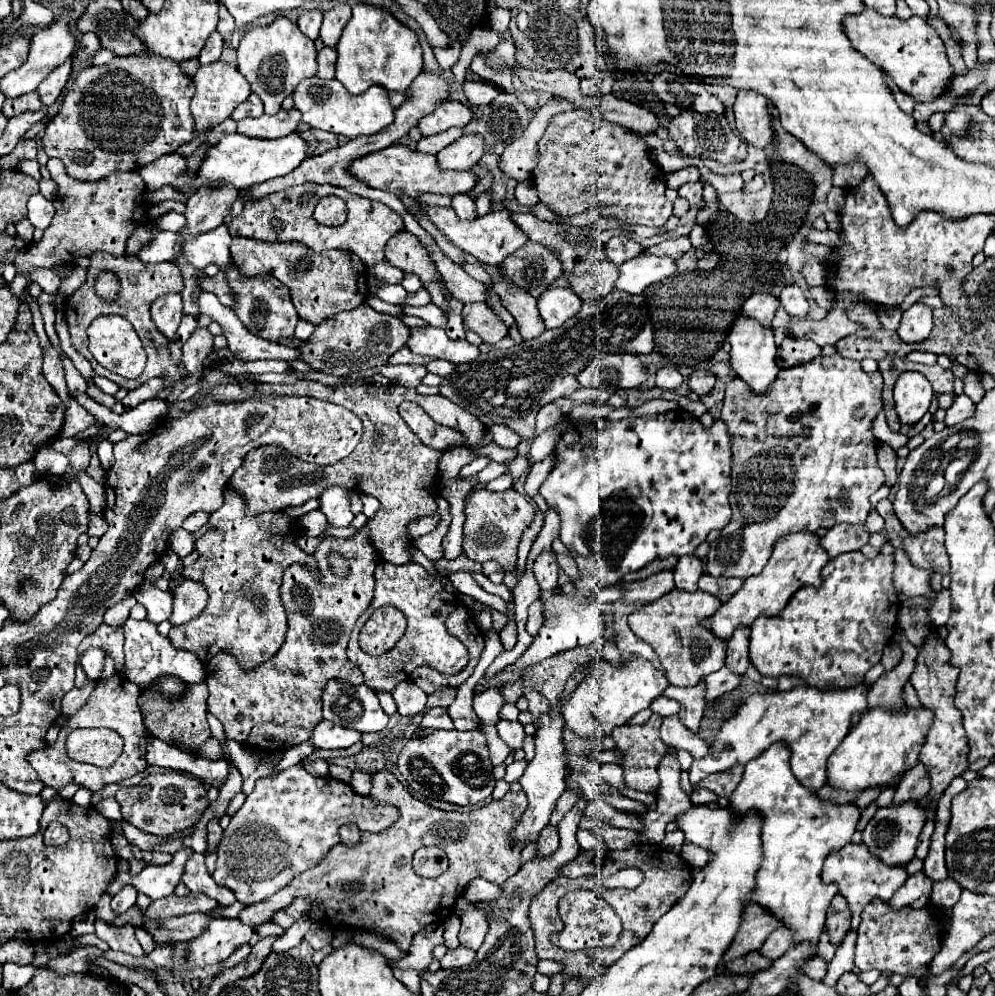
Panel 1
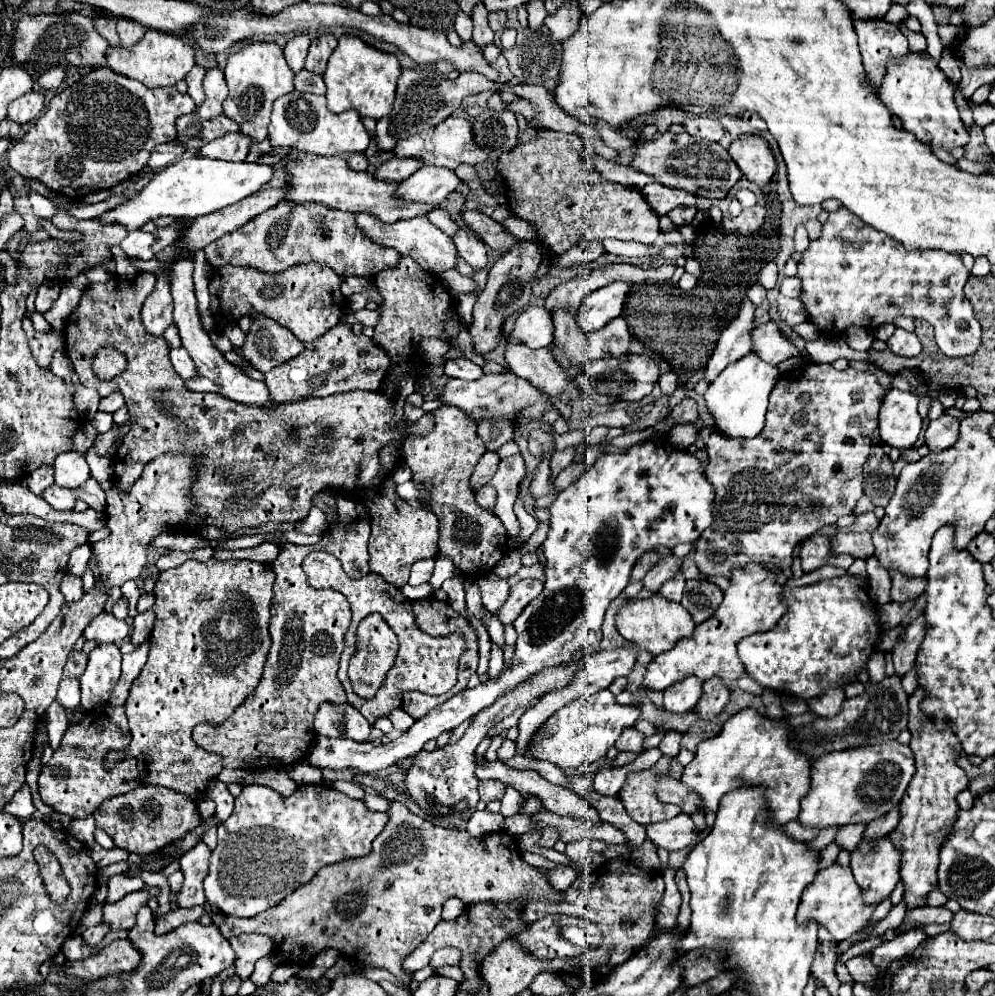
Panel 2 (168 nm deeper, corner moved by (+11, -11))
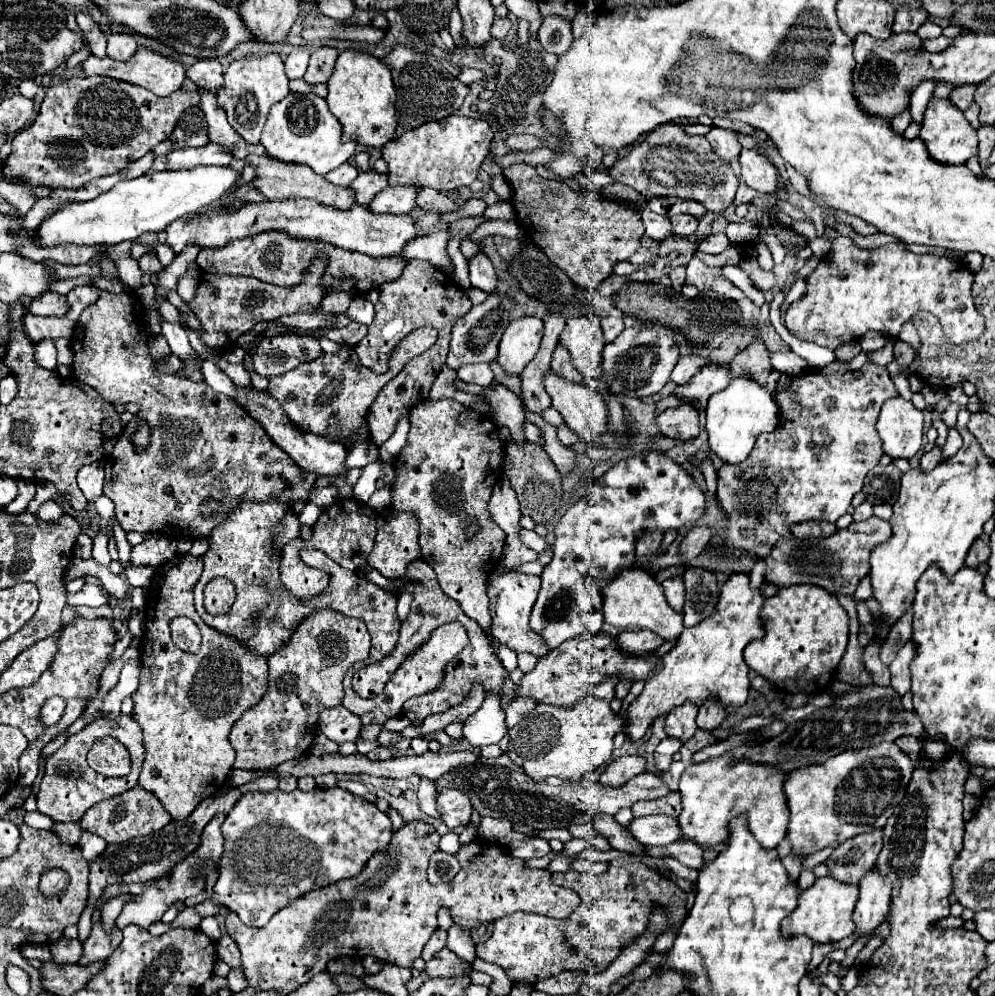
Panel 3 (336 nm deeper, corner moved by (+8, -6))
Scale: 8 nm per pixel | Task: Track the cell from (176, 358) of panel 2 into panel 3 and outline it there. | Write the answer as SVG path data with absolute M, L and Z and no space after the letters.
M161 317L161 335L167 339L171 351L177 355L177 357L189 357L191 353L195 353L189 345L189 339L187 339L187 333L185 329L179 325L179 323L171 323L171 321L165 321Z

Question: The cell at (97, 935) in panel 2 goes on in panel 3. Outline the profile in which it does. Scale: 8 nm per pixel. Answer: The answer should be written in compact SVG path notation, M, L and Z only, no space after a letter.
M59 939L55 943L49 945L49 951L51 951L51 959L59 965L63 963L77 963L79 957L81 957L81 943L75 941L75 939Z

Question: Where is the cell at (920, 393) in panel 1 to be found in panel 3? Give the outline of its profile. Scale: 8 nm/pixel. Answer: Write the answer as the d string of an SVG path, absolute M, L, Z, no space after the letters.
M903 397L889 399L875 423L883 453L891 459L911 459L921 449L923 413Z

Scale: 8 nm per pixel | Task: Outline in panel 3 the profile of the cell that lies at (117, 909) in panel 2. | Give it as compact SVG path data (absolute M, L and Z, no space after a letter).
M101 921L93 925L91 937L85 941L83 945L83 955L79 959L79 965L91 965L95 961L105 961L115 947L121 943L121 931L113 931L113 933L105 933Z

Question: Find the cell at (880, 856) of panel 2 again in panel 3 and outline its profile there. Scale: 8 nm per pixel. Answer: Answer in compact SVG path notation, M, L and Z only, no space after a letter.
M873 869L867 877L859 883L859 901L855 905L853 921L855 933L859 937L875 933L875 929L885 921L889 901L891 901L891 883L879 877L879 871Z

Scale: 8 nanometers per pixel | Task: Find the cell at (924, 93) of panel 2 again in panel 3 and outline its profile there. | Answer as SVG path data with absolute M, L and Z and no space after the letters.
M931 99L923 127L921 127L921 141L927 145L927 153L933 161L943 165L965 165L969 157L977 155L977 131L971 129L971 125L965 121L963 111L959 111L955 105L951 105L949 99Z

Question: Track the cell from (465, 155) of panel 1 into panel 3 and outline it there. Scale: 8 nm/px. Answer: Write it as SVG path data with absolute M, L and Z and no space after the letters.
M387 187L375 195L369 205L371 213L391 213L391 215L405 215L415 209L415 193L419 187Z

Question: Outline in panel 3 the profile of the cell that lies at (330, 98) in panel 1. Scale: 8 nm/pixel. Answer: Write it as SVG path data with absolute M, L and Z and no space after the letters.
M289 93L283 101L271 107L269 119L261 133L261 145L265 147L267 155L285 161L285 163L299 163L311 167L317 175L325 175L355 155L357 143L343 143L341 141L341 125L331 115L327 101L317 97L315 93Z

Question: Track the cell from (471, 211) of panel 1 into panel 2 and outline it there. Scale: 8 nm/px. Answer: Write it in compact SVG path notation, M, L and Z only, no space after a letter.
M458 228L454 234L454 244L458 248L458 254L476 270L482 270L486 266L486 244L474 236L466 228Z

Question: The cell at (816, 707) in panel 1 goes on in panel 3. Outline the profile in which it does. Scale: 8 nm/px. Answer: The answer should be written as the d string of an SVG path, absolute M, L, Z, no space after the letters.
M729 755L689 765L679 781L683 805L683 811L677 817L681 827L679 841L691 841L703 851L713 849L715 853L721 853L729 841L729 821L745 815L749 831L763 849L777 847L787 829L787 801L783 801L785 777L785 773L775 773L769 765L751 765L745 759L731 763Z

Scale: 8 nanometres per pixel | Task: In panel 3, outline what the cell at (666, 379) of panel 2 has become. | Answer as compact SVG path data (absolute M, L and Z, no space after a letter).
M683 355L679 359L679 363L675 365L675 369L671 373L671 379L675 383L687 383L693 375L699 373L701 367L711 365L711 363L713 363L711 359L705 359L705 357L699 357L699 355Z

